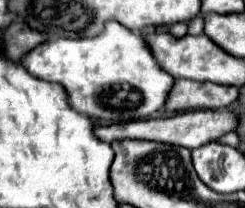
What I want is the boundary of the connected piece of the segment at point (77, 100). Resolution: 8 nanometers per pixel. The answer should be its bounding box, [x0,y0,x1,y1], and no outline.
[20,22,174,122]

